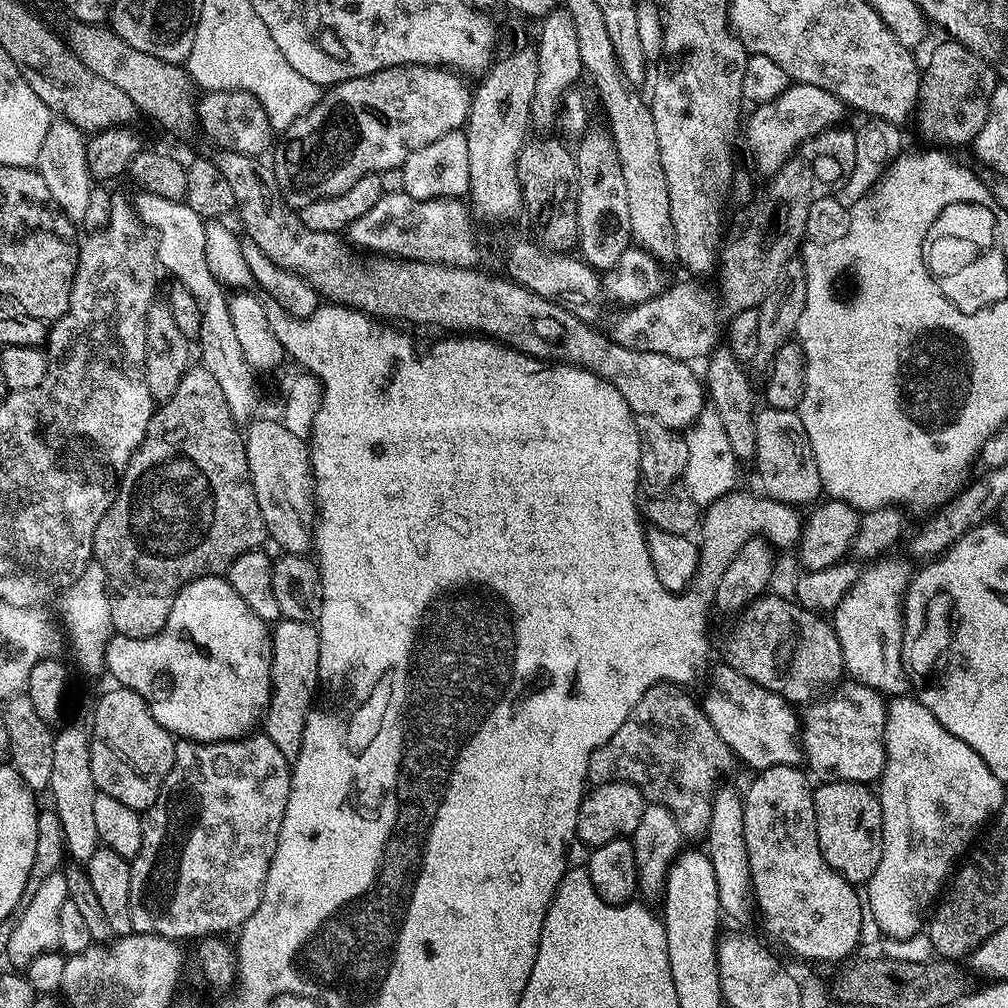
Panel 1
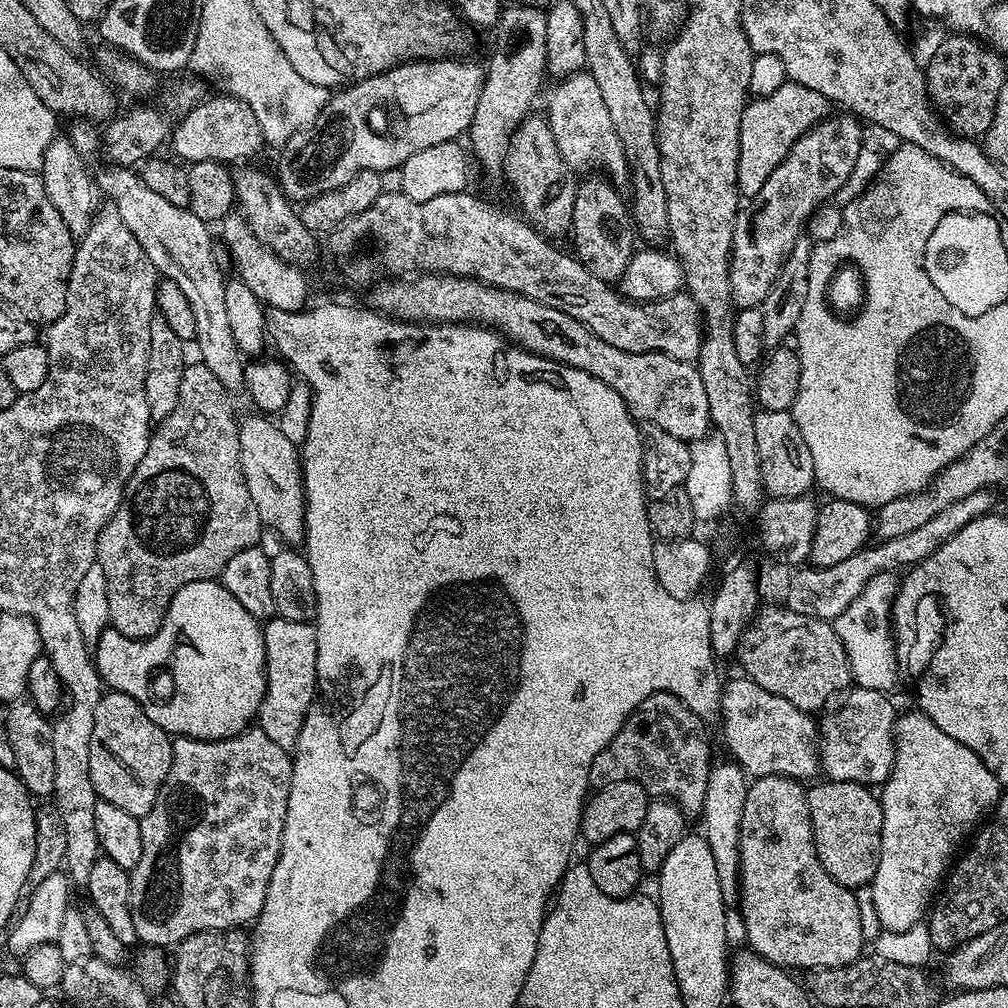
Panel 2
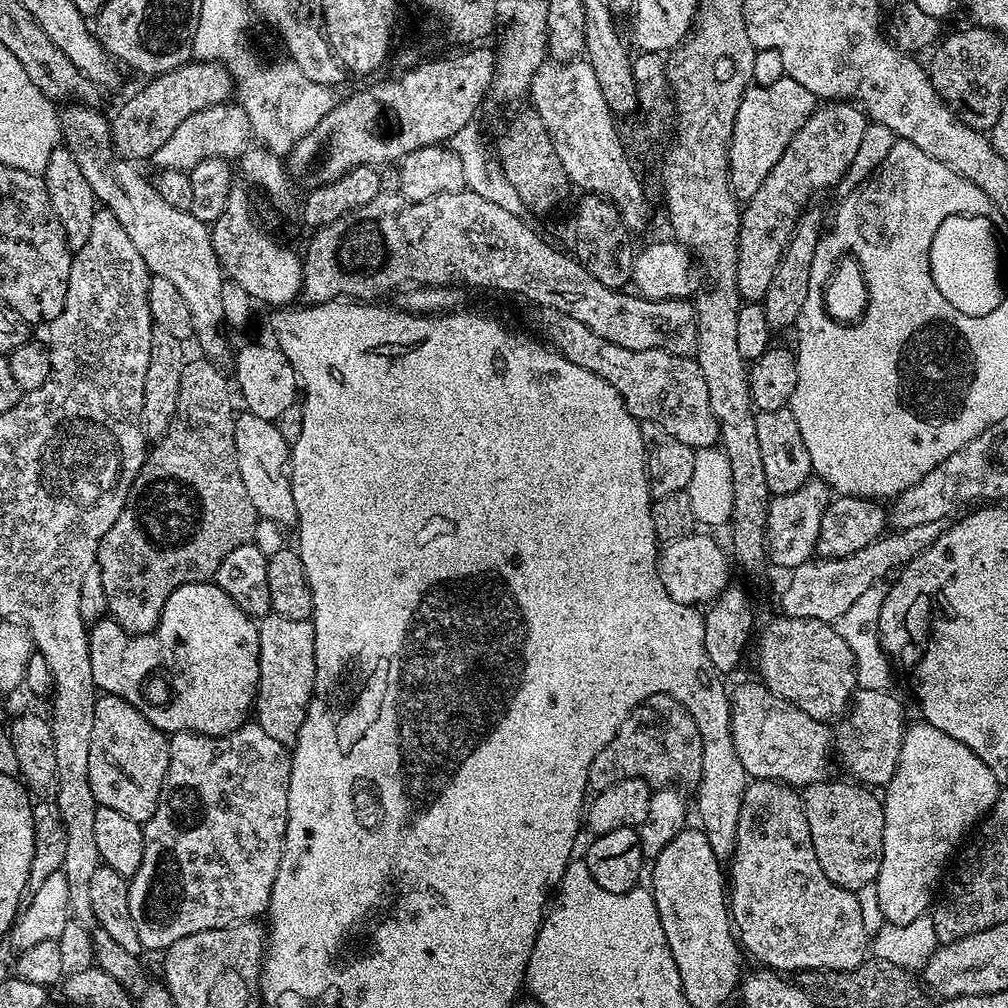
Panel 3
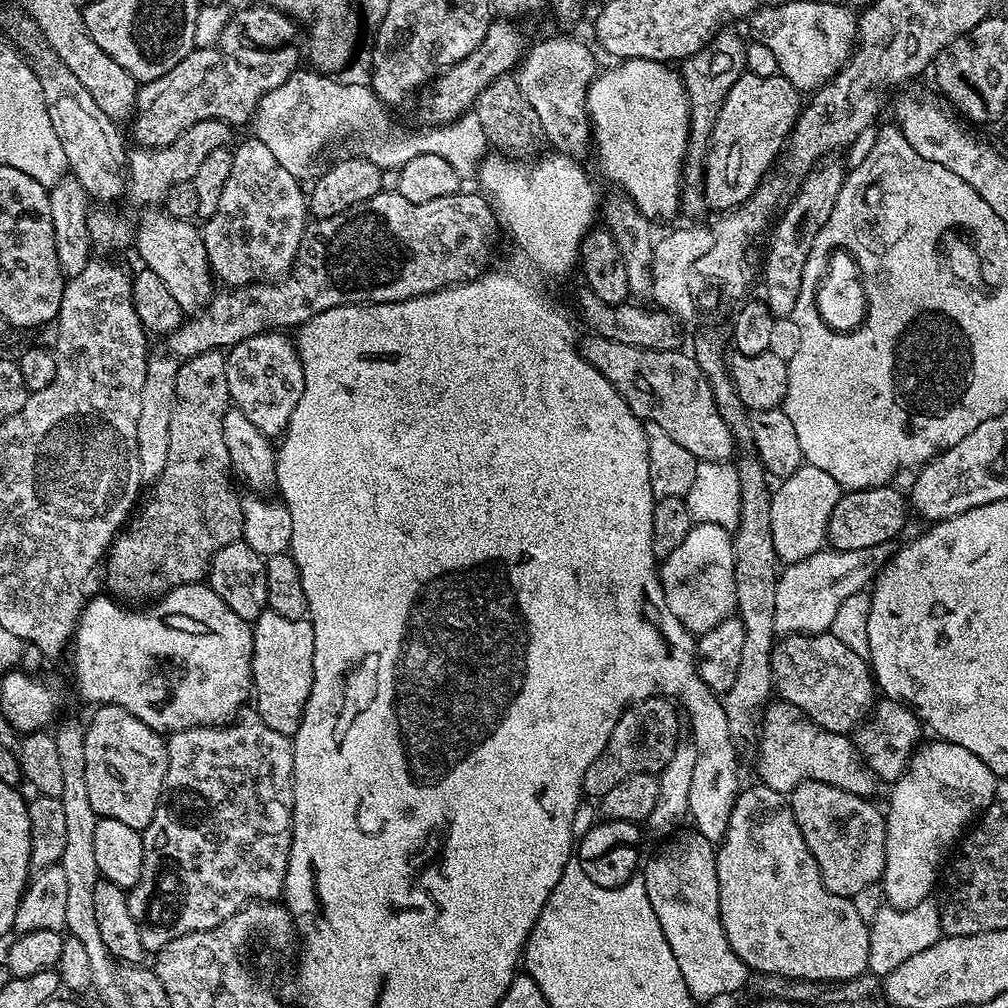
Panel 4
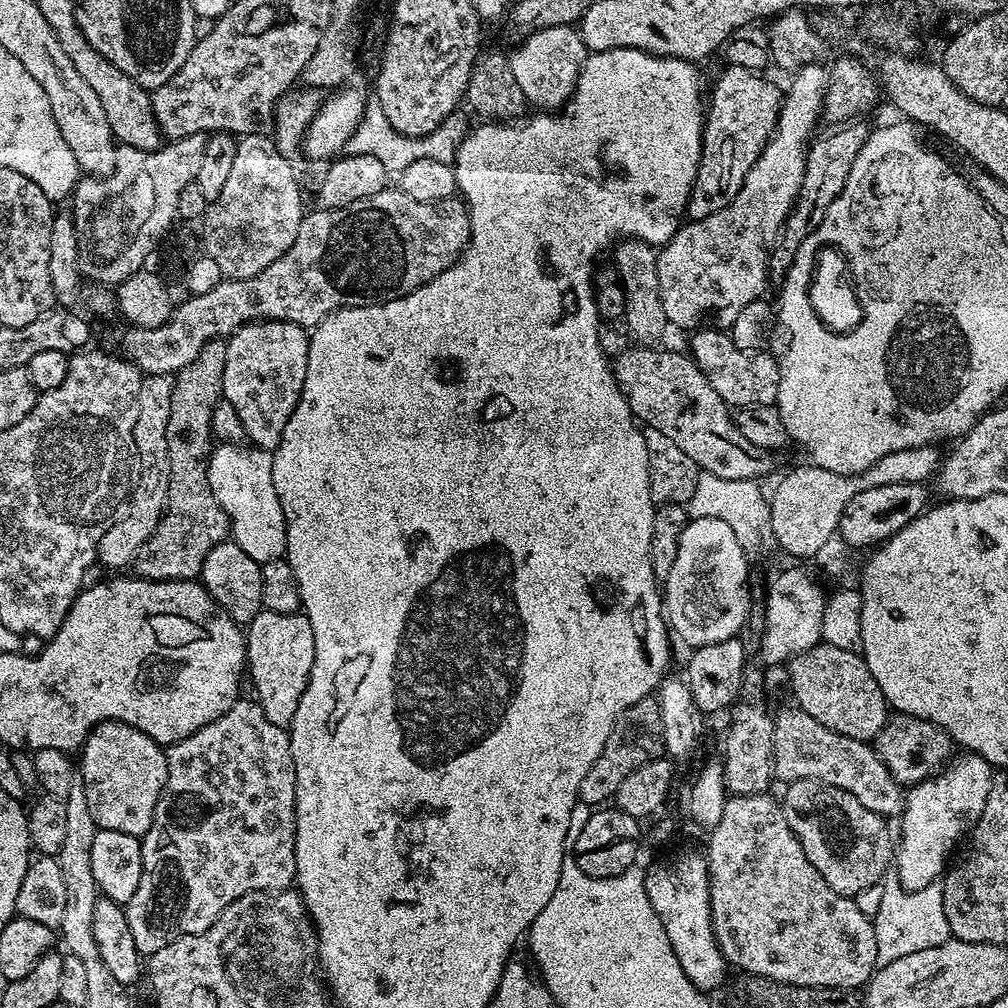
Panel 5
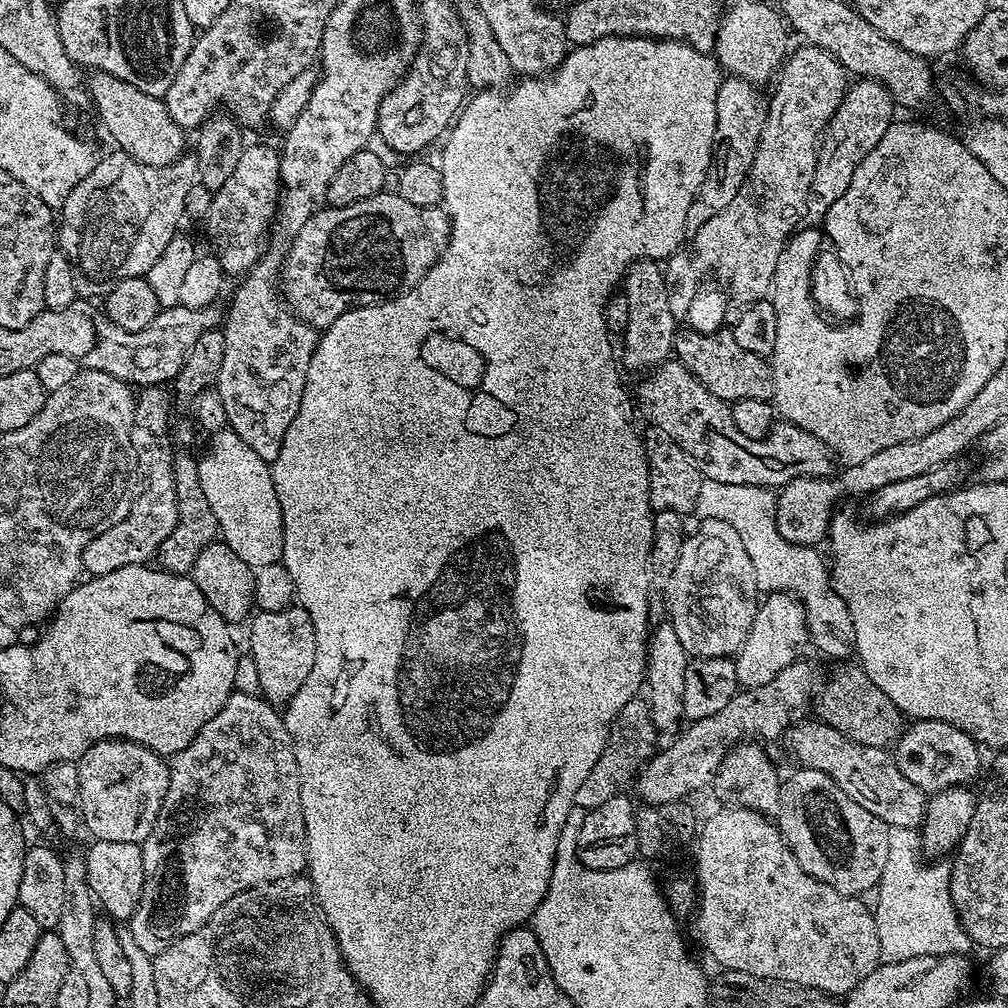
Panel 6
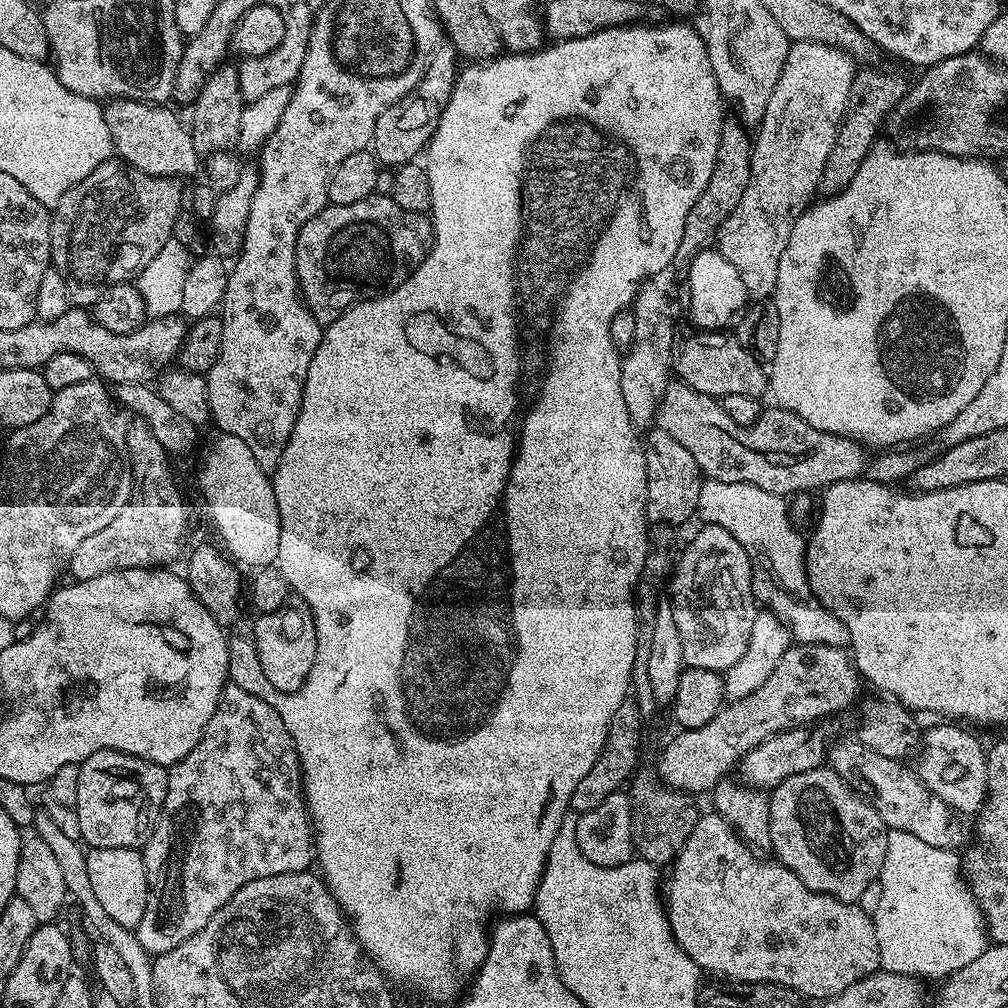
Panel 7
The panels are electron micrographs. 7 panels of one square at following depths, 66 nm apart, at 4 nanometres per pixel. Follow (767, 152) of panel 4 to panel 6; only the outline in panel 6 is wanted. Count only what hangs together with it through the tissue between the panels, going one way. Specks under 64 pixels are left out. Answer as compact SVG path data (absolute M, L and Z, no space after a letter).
M737 76L721 79L718 98L716 99L716 129L714 130L714 146L712 147L712 164L708 168L702 186L698 186L698 194L690 202L690 210L686 213L686 229L689 233L696 232L719 211L726 210L734 194L748 177L752 169L756 143L764 129L766 115L765 97L760 97L757 85L739 80Z

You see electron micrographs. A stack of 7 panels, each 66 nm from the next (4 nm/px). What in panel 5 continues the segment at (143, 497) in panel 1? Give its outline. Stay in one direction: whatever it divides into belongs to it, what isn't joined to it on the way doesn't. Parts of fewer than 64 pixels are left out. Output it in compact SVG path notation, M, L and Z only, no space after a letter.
M223 339L211 340L198 350L198 358L190 366L175 373L168 427L168 502L156 532L150 534L134 561L135 575L143 579L196 580L206 554L229 539L226 510L218 504L207 481L208 457L214 447L212 415L224 394L227 349Z

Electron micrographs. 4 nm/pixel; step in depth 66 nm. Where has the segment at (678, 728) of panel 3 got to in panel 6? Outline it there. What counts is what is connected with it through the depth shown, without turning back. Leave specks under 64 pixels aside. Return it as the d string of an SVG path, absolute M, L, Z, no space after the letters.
M637 698L626 702L626 706L622 706L622 710L618 710L618 714L610 726L606 746L602 746L602 754L598 757L598 762L594 762L590 774L586 774L582 786L578 786L578 794L574 794L575 807L587 810L594 806L602 806L602 802L606 802L606 798L627 789L624 787L627 784L629 787L633 783L636 773L657 751L656 739L658 739L658 733L648 709L647 699Z

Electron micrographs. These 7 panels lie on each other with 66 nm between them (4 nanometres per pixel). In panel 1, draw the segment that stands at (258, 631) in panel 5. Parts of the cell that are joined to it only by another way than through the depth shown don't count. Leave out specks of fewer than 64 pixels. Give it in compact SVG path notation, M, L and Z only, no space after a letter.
M281 619L271 629L271 634L272 696L268 699L268 707L262 717L262 732L292 762L302 750L306 718L317 699L320 687L320 633L316 624Z

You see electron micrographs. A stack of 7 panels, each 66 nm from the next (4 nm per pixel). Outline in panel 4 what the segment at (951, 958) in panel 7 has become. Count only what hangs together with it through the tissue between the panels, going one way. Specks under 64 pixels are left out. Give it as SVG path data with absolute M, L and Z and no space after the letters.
M880 884L866 886L866 890L858 890L858 894L854 894L850 899L859 916L870 922L868 972L873 976L889 976L895 968L902 966L902 962L906 962L906 958L914 958L914 954L926 950L926 946L934 946L934 942L942 938L940 910L931 899L923 900L913 908L885 906L884 889Z

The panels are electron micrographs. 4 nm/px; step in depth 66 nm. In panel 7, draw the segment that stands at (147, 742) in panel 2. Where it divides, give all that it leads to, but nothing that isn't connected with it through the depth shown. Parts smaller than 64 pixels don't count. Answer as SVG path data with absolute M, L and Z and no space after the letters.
M98 750L98 754L90 754L90 758L86 758L78 766L78 802L75 811L81 831L80 840L89 849L143 849L154 830L156 819L160 817L167 793L168 768L165 765L155 764L118 750Z

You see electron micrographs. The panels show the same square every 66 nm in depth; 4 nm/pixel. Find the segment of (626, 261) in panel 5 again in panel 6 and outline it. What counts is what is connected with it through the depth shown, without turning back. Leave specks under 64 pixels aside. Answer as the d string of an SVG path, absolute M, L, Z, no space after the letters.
M634 260L622 277L622 295L626 298L628 321L622 337L622 364L632 372L647 373L659 368L673 355L678 331L678 317L670 310L664 268L655 260Z

